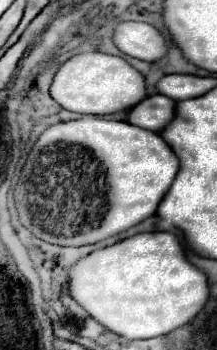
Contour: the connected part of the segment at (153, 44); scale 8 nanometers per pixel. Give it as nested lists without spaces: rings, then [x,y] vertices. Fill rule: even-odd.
[[[137,21],[117,23],[113,29],[113,43],[125,55],[141,61],[155,61],[167,51],[163,35],[153,25]]]

